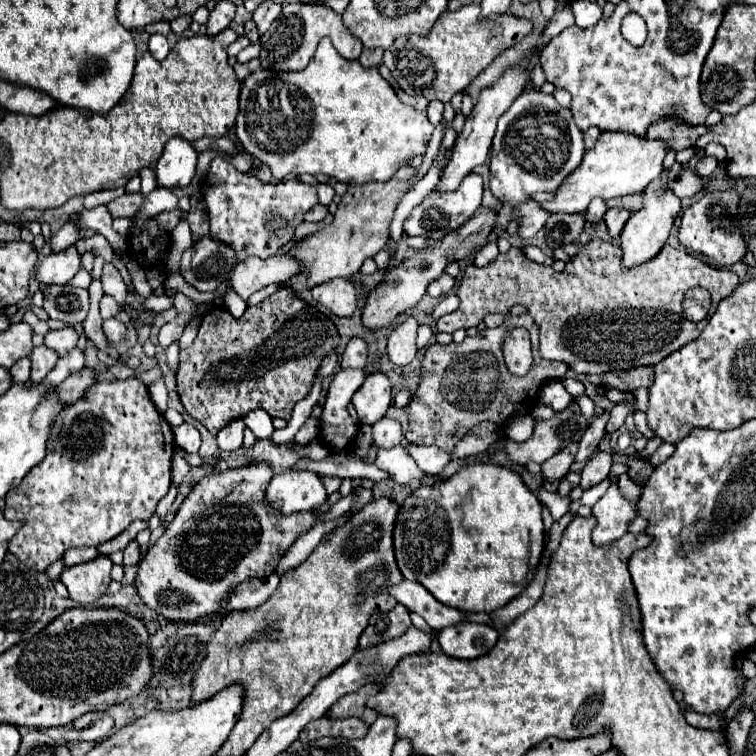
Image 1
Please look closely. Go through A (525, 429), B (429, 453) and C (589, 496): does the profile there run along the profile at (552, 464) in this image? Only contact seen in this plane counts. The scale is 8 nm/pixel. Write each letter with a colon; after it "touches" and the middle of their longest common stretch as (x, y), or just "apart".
A: apart
B: apart
C: apart

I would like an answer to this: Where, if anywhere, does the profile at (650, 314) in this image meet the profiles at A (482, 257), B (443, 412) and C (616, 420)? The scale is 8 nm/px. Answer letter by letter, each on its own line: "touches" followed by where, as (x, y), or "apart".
A: touches (487, 262)
B: touches (538, 344)
C: apart

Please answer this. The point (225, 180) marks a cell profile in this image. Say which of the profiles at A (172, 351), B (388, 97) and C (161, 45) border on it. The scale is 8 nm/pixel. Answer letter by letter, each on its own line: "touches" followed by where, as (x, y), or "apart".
A: apart
B: touches (284, 179)
C: apart

